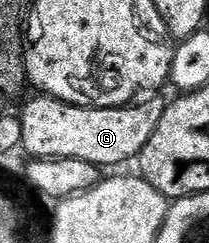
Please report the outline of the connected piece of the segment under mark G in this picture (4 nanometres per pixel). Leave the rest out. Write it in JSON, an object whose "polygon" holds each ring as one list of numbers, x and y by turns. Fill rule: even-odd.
{"polygon":[[35,94,17,116,21,124,22,151,27,151,28,157,36,160,81,158,81,162,100,166,134,161,145,142,149,142,153,130,157,130,165,107,164,101,159,100,138,104,125,108,82,108,46,94]]}

